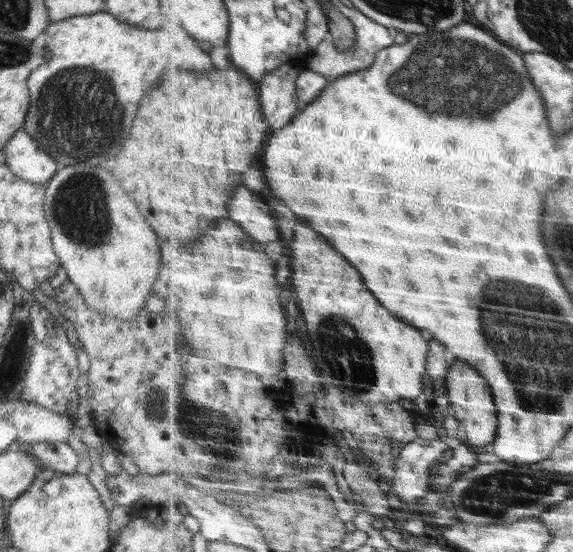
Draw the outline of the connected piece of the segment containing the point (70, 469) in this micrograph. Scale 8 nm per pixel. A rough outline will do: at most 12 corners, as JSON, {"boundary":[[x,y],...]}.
{"boundary":[[68,443],[26,445],[41,467],[75,473],[79,455]]}

